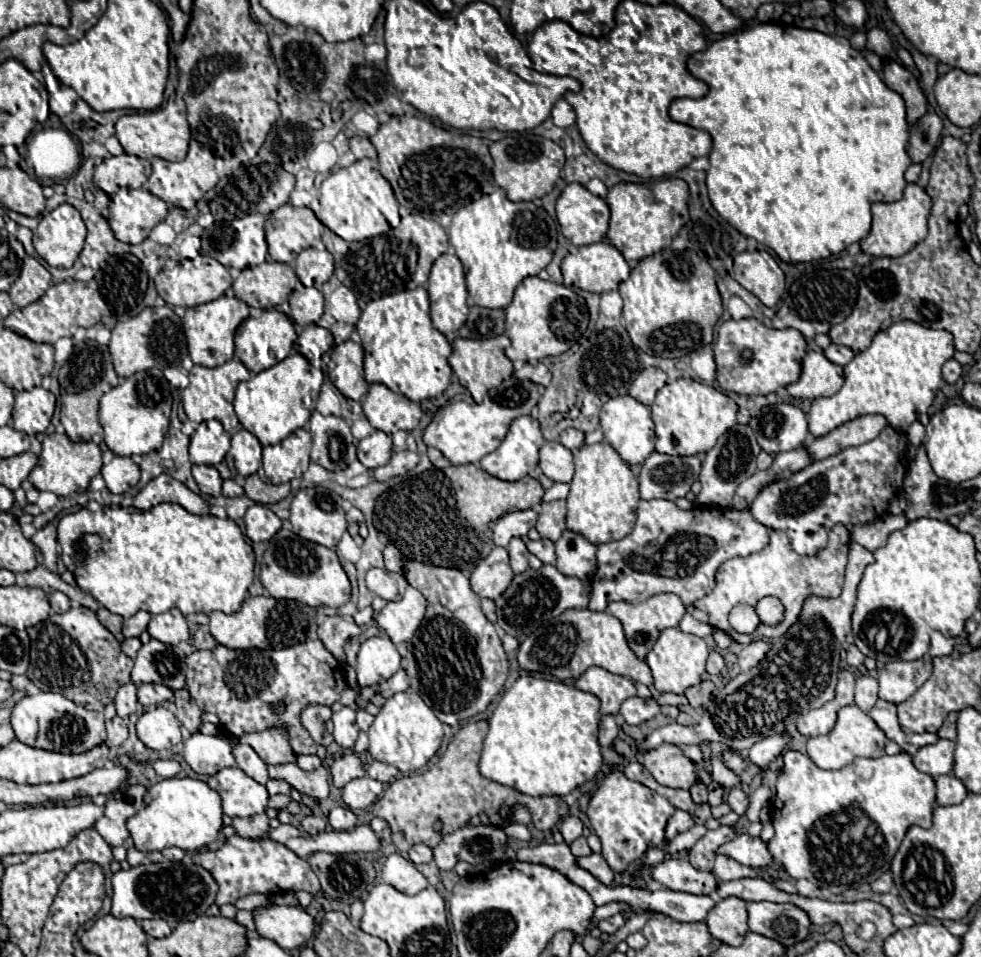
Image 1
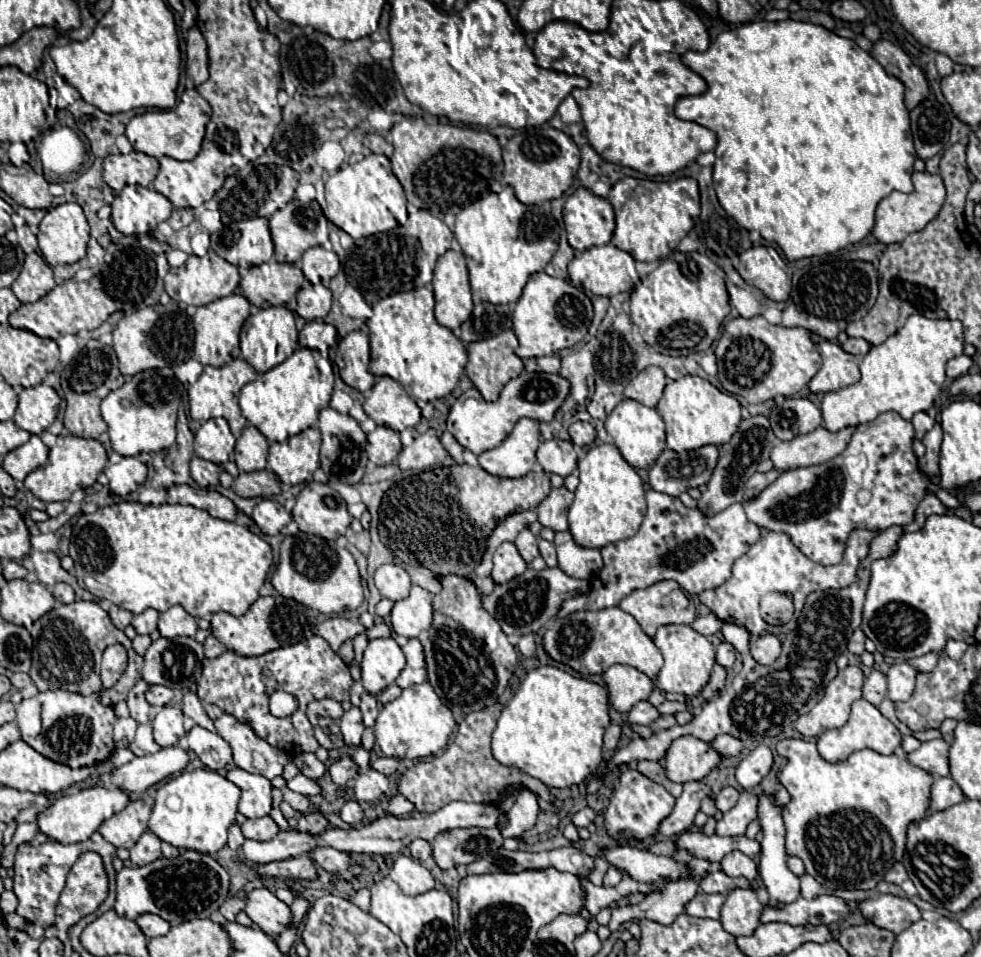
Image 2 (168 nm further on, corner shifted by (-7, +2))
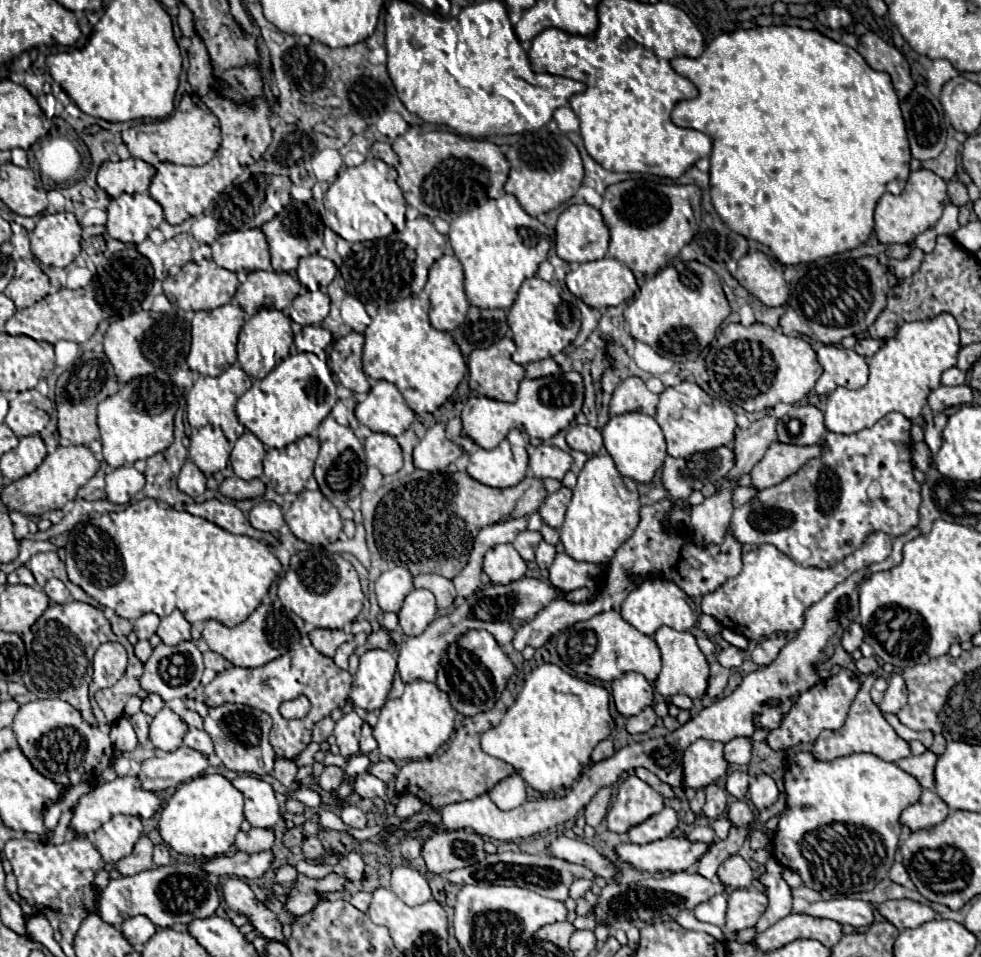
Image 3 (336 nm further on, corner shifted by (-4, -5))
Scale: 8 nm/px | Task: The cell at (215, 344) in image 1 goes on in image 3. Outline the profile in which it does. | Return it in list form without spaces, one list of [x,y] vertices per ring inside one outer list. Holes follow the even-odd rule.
[[[224,304],[208,312],[196,312],[191,321],[190,370],[204,376],[218,376],[236,362],[236,340],[244,324],[244,310],[238,304]]]

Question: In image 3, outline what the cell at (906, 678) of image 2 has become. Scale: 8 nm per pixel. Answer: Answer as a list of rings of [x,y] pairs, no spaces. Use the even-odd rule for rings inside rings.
[[[892,674],[890,682],[888,682],[888,690],[884,694],[884,700],[880,702],[880,710],[896,714],[904,704],[906,704],[906,684],[904,684],[904,678],[900,674]]]

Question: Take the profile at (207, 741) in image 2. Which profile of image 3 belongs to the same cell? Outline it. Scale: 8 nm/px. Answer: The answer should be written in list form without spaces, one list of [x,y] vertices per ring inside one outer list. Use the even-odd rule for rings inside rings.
[[[190,728],[184,736],[184,744],[204,756],[212,756],[214,754],[214,744],[212,744],[212,738],[204,732],[204,730],[196,730],[196,728]]]

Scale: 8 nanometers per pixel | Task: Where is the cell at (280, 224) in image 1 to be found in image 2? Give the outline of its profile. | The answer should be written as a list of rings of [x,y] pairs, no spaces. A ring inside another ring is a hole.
[[[293,199],[283,209],[278,209],[267,218],[273,243],[275,243],[275,259],[279,263],[297,263],[301,255],[317,245],[325,245],[329,241],[327,237],[327,219],[319,207],[317,201],[301,203]]]

